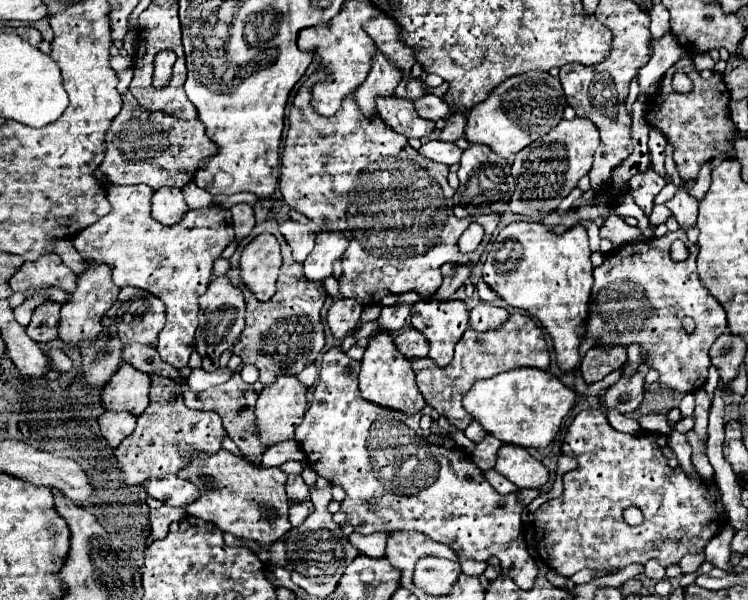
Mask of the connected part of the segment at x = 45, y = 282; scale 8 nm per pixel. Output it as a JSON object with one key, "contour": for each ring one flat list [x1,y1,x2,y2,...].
{"contour":[[44,254,34,262,22,264,8,284,14,292,26,292,28,288,60,288,70,294,76,290,76,278,58,254]]}

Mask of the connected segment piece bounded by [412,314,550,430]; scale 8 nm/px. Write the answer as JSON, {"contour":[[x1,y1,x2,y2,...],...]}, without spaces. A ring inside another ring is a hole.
{"contour":[[512,314,506,326,502,326,502,330,478,334,476,330,468,328,456,346,452,362,446,368,434,366,430,358,420,358,412,362,416,384,426,398,426,404,432,406,440,416,444,416,456,430,466,430,466,426,472,422,470,414,466,414,466,410,462,408,462,398,476,380,492,378,500,372,514,370,514,368,548,370,548,366,550,366,550,356,544,342,544,334,534,324,534,320,522,314]]}

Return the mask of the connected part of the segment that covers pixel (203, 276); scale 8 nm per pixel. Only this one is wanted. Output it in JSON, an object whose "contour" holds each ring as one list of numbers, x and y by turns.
{"contour":[[112,184,108,188,108,200,112,204,110,214,78,232,72,244,86,262,108,264,116,286,146,290,166,304,168,322,162,328,156,346,162,360,180,370,188,366,188,358,194,350,190,342,198,328,198,298,210,284,214,260,218,260,224,248,234,240,234,226,230,210,220,206,190,210,178,226,162,226,150,216,152,194,154,190,146,184]]}

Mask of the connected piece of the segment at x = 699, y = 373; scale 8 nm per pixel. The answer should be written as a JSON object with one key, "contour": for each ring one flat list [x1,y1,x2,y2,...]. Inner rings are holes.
{"contour":[[682,228,668,232,664,238,632,242,610,252,604,264,593,269,594,294,584,338,596,338,598,346,614,346,614,342,630,346,636,342,640,344,644,364,658,370,664,386,682,394,700,390,708,378,708,350,714,340,726,332,726,312,700,282,696,258,698,246,688,240],[676,238,680,238,690,250,690,256,684,262,674,262,670,258,670,246],[684,316,694,318,694,334,684,332]]}

